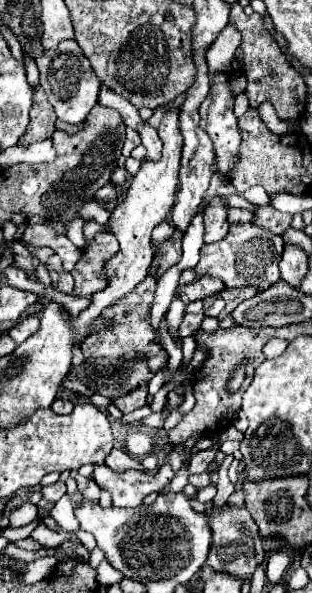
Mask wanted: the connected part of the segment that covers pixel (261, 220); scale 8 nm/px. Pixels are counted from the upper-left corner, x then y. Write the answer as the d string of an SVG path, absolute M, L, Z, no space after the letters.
M260 206L254 217L254 225L272 231L274 235L282 235L290 227L293 215L280 213L270 206Z

